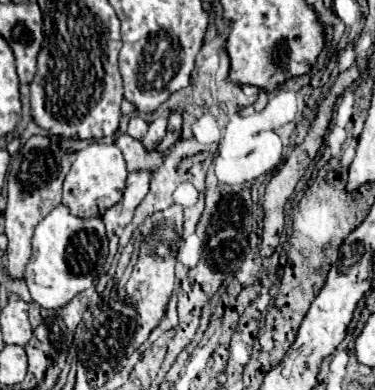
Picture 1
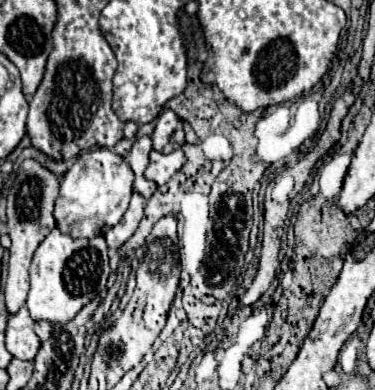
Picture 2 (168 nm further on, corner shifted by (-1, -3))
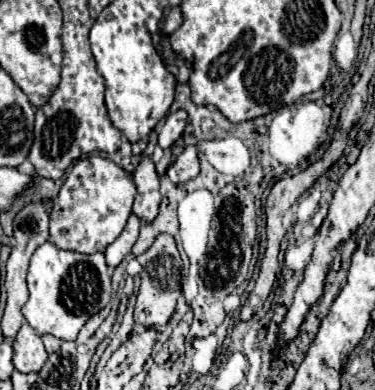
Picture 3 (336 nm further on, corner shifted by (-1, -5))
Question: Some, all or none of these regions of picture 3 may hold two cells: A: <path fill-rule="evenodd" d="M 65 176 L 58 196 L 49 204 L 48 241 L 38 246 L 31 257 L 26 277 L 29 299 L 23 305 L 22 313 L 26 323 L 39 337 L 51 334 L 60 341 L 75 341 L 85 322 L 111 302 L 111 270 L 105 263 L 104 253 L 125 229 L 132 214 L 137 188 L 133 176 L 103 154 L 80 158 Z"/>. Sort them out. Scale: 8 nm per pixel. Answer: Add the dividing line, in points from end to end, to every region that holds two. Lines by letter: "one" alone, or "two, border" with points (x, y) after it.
A: two, border (48, 241), (66, 250), (87, 254), (96, 251), (103, 253)

